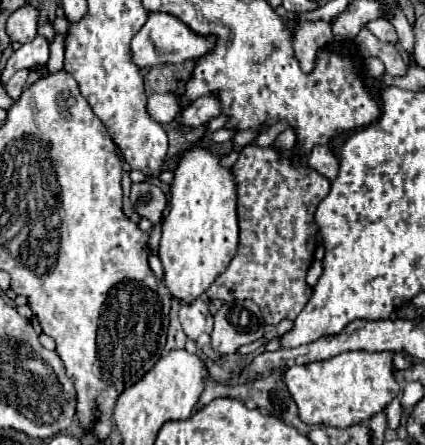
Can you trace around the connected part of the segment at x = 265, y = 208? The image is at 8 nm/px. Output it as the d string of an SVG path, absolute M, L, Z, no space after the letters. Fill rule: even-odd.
M247 145L241 149L237 163L233 165L233 175L237 183L237 213L239 213L239 251L229 263L229 267L213 281L205 291L207 299L219 299L223 303L253 299L265 317L267 325L277 325L281 319L295 319L311 297L311 289L305 283L307 269L313 261L317 223L313 213L327 197L331 183L327 177L319 175L307 165L297 165L287 157L281 157L281 151L275 147L257 147Z

